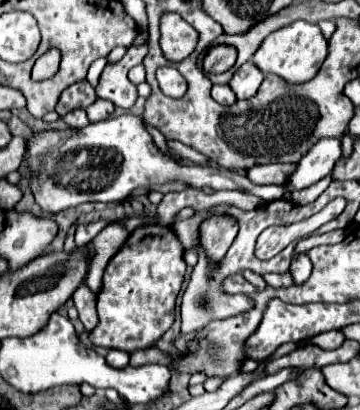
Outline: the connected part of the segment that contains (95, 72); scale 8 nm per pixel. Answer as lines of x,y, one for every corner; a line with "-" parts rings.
98,58
98,60
90,66
90,70
88,70
88,82
90,82
92,86
96,86
96,84
98,84
100,74
102,74
102,70
104,70
104,66
106,66
106,58

